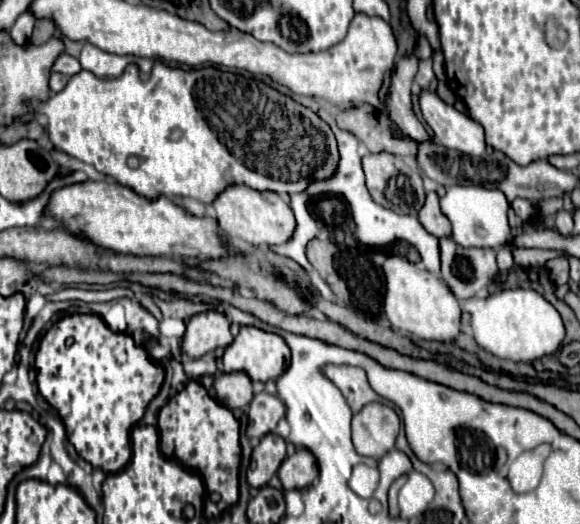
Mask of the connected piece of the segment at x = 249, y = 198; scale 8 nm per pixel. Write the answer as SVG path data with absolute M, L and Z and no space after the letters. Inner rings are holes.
M236 184L228 186L218 194L218 198L210 204L216 214L216 222L224 228L224 232L232 238L242 238L244 242L252 246L272 246L272 244L284 244L292 230L294 230L294 214L288 206L288 196L276 194L276 192L258 192L250 186Z

